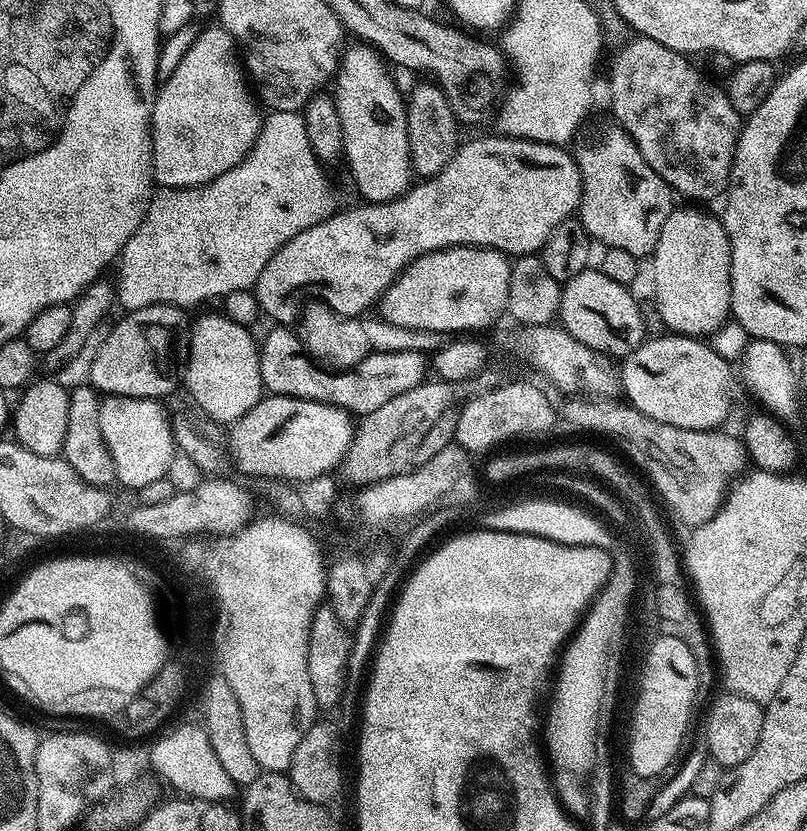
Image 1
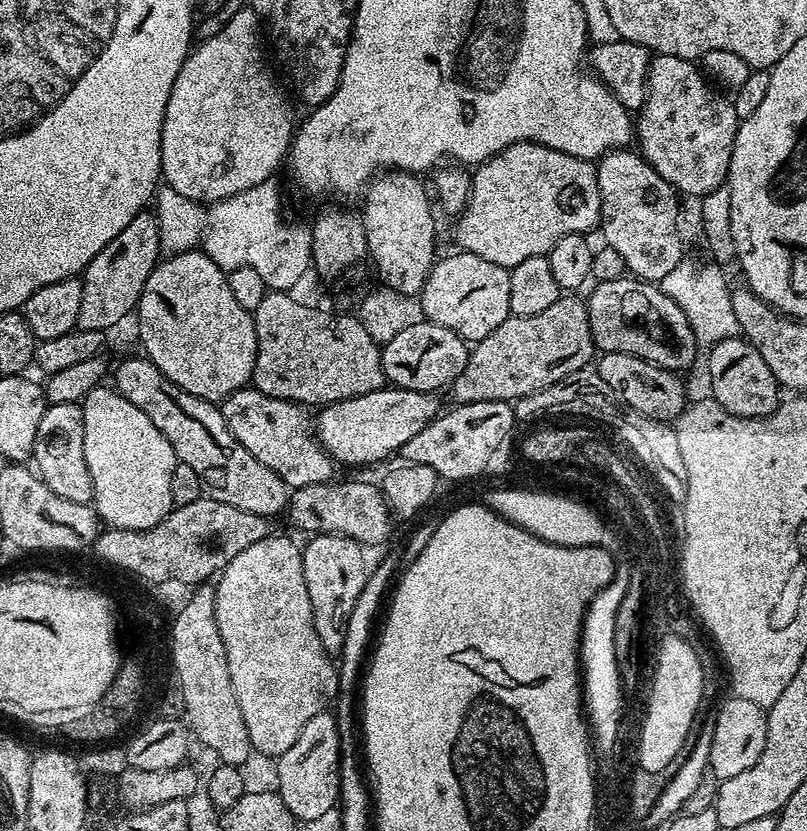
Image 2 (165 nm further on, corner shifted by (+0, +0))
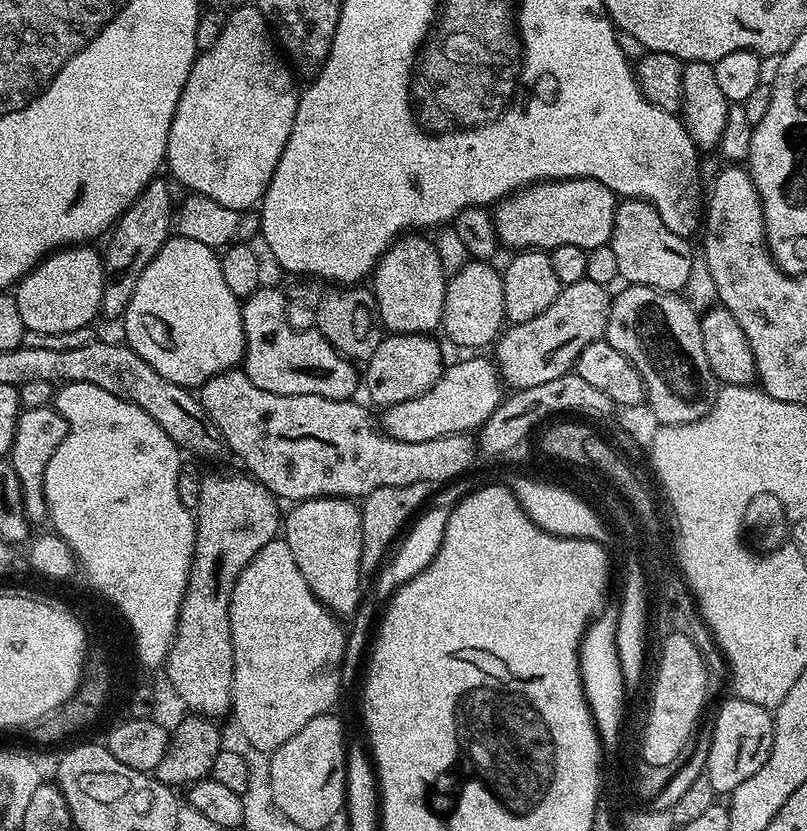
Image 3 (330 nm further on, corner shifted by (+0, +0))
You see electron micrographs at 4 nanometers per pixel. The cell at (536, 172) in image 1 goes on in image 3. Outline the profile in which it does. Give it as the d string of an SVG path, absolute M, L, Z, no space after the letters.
M597 180L537 182L505 196L495 205L496 237L505 249L511 250L551 250L558 246L597 248L611 241L617 203L616 193Z

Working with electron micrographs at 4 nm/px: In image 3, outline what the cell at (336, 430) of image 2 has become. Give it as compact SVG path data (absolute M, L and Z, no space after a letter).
M480 354L469 356L472 357L461 364L449 363L440 380L426 394L387 405L383 409L383 431L402 442L426 442L430 438L453 436L455 432L471 433L485 424L502 399L502 381L491 359L483 360Z

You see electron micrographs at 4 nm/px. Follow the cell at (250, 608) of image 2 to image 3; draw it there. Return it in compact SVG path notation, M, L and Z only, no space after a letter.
M282 538L266 542L266 546L262 546L262 550L258 550L258 554L254 554L254 558L246 566L246 570L242 570L228 603L228 613L230 614L232 649L234 650L232 707L230 712L235 722L243 727L243 732L253 746L262 752L271 754L276 751L278 746L282 746L282 742L294 738L294 734L298 734L298 730L302 730L302 726L306 726L306 722L318 718L323 712L332 712L335 709L336 699L339 698L340 690L342 690L341 672L344 666L346 628L340 625L343 623L333 616L332 611L313 594L310 586L306 586L306 578L302 578L302 570L298 570L298 562L294 562L294 553Z

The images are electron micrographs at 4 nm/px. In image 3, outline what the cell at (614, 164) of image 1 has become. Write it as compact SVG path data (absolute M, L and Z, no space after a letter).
M624 198L617 203L610 247L618 258L621 281L657 288L660 292L679 293L686 286L686 278L690 278L694 259L688 244L691 243L685 237L674 234L674 230L662 222L658 210L648 201Z

